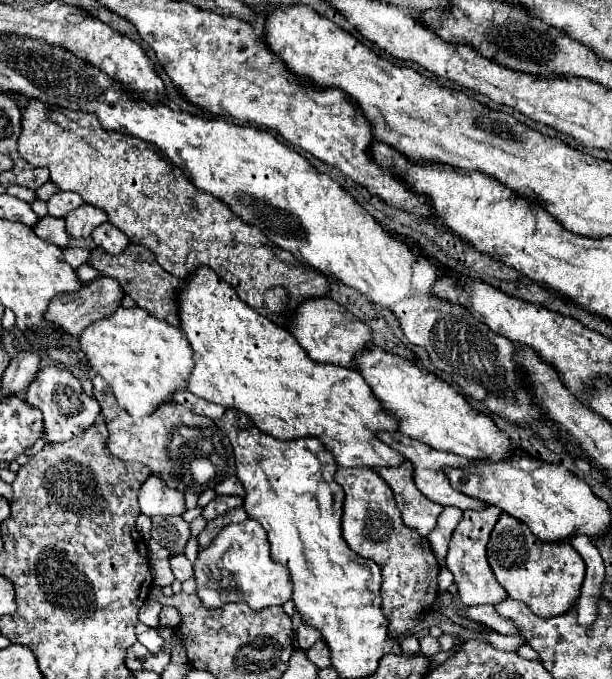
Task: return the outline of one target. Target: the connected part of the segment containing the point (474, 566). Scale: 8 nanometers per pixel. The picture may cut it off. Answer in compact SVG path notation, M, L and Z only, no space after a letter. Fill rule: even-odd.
M488 506L486 510L466 510L462 514L460 524L456 526L452 540L450 540L450 550L446 556L446 568L454 574L454 580L458 584L458 594L460 602L464 606L474 606L474 604L498 604L502 598L506 598L506 590L496 582L488 560L486 560L486 544L490 538L490 532L502 512L496 506Z

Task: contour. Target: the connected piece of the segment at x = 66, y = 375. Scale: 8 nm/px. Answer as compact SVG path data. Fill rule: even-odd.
M48 366L38 370L36 378L28 386L26 402L44 414L44 434L42 434L44 442L66 442L74 438L82 430L86 430L100 414L98 402L84 394L80 380L72 376L68 370L58 366Z

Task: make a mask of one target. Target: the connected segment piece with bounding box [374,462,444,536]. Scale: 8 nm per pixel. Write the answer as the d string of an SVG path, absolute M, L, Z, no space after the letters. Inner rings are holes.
M404 462L398 468L374 468L382 478L390 484L396 496L398 510L402 512L402 520L406 526L418 530L420 536L428 536L430 530L436 526L436 520L440 512L444 510L442 506L430 502L414 484L414 468L412 462Z

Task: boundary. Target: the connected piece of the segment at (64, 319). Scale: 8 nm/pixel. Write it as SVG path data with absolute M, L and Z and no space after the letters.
M104 276L104 278L98 278L98 280L90 282L90 284L84 284L84 288L78 290L78 292L58 294L52 300L52 304L50 304L48 312L46 312L46 320L58 324L60 328L64 328L70 334L82 334L82 330L86 326L90 326L92 322L102 320L108 314L114 314L114 310L118 310L120 302L122 302L122 298L124 298L124 290L122 290L120 282L114 280L114 278Z

